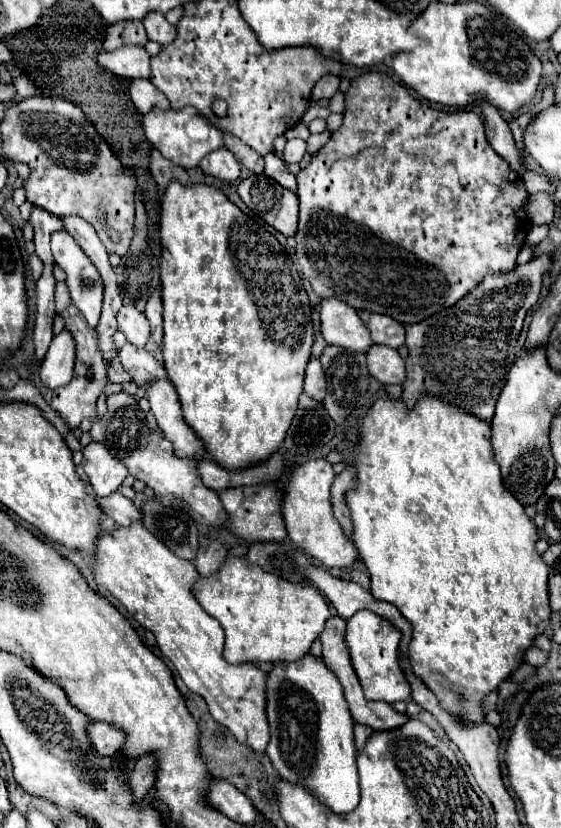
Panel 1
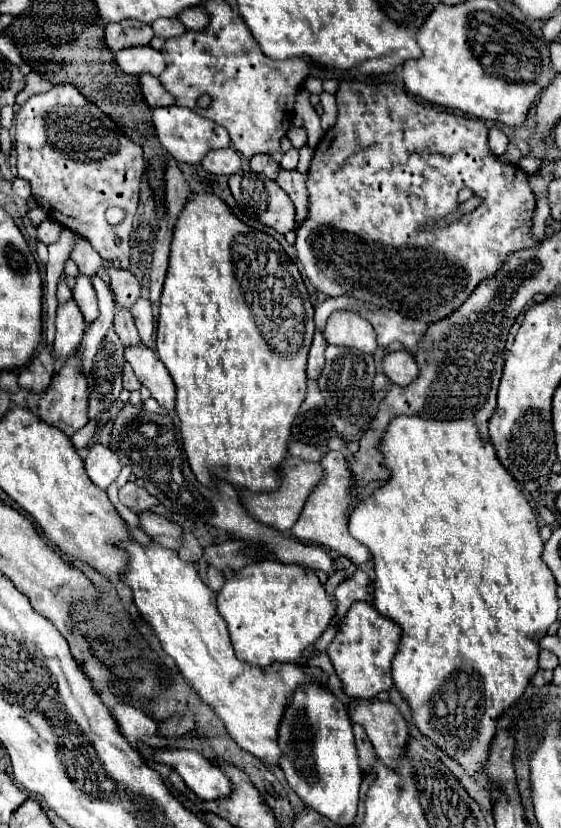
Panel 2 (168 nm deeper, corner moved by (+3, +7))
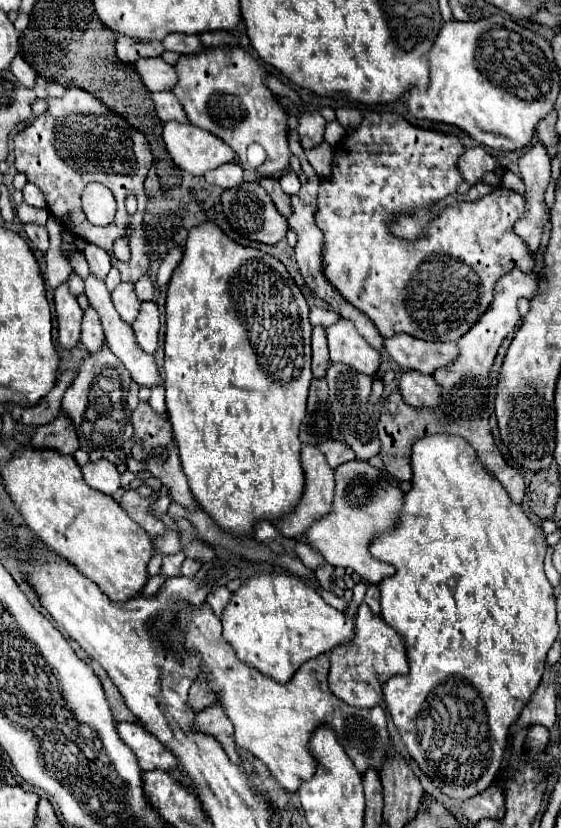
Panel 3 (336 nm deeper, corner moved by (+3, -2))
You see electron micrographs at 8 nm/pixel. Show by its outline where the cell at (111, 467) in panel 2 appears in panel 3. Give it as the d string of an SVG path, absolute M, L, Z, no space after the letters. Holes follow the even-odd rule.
M99 459L97 463L87 463L83 467L83 477L89 487L101 491L105 495L113 495L119 489L119 475L113 463L107 459Z

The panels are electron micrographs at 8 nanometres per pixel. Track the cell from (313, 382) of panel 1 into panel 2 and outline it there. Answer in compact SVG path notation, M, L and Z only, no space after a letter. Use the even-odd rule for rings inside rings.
M315 332L315 338L313 338L313 344L311 344L311 350L309 350L309 362L307 362L307 378L309 380L317 380L321 370L323 370L325 346L327 346L327 342L325 342L323 334Z

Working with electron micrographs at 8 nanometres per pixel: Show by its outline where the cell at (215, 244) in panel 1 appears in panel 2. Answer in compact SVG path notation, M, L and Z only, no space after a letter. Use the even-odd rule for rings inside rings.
M209 192L191 194L185 208L181 210L181 214L175 222L175 228L173 228L169 270L167 270L167 278L163 284L161 312L159 312L159 324L157 324L157 354L177 386L175 412L181 422L181 436L183 436L183 444L185 444L185 454L189 458L189 466L191 466L191 470L195 470L197 478L201 482L205 482L205 486L211 484L211 476L223 478L239 488L247 488L253 492L275 490L279 486L277 466L281 464L281 460L287 454L291 422L305 398L305 388L307 388L305 364L307 364L307 354L309 354L313 334L315 334L313 304L309 300L307 288L303 284L303 278L301 278L295 262L287 256L287 252L281 248L281 244L273 236L253 230L245 222L241 222L219 196L209 194Z

